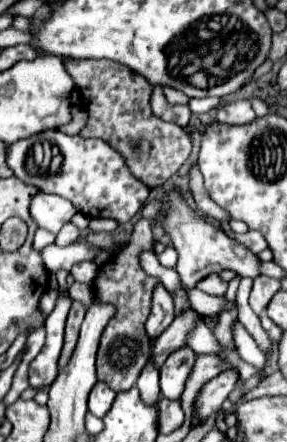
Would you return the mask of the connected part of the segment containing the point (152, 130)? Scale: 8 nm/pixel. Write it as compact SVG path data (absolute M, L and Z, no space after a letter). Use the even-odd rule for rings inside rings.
M76 60L66 62L66 70L80 88L90 120L80 136L102 138L122 152L132 174L146 186L160 186L186 162L192 150L186 128L156 118L150 110L150 82L130 72L130 68L112 60Z

